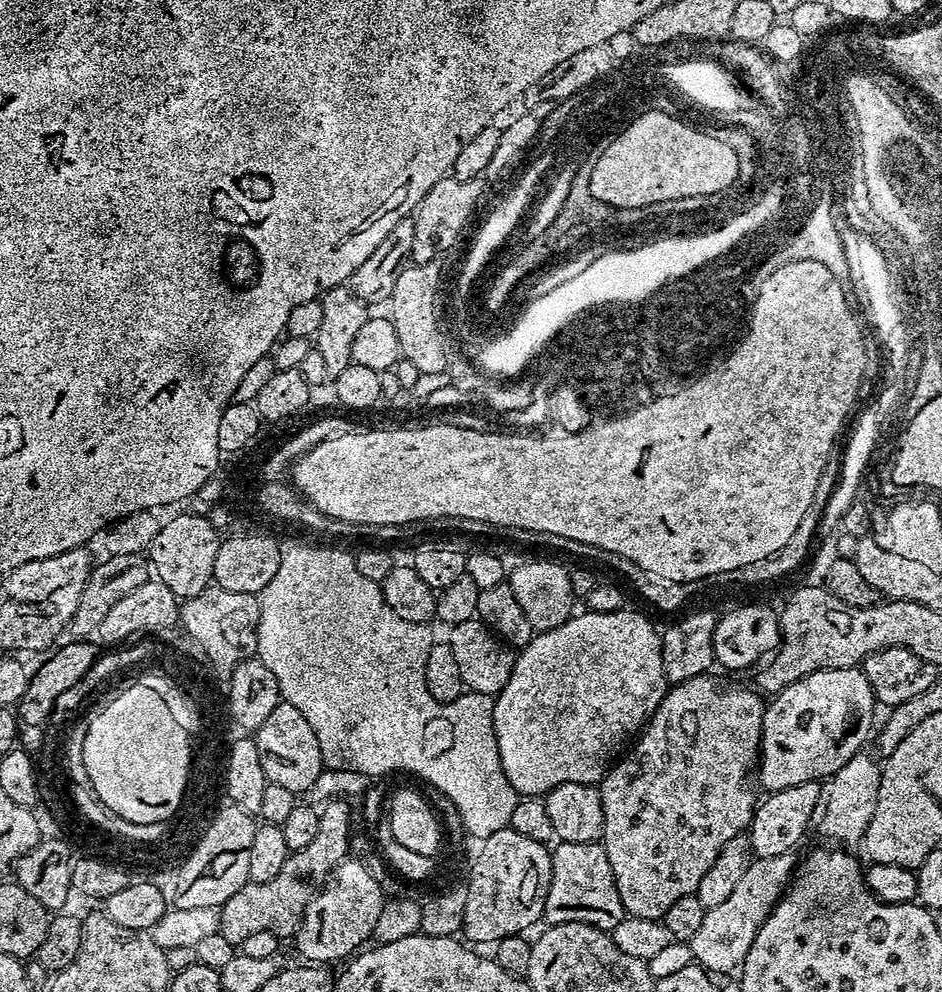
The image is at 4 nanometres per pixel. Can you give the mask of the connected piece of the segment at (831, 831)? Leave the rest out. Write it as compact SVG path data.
M861 750L854 758L842 766L831 776L826 784L826 799L822 804L824 817L820 820L820 828L826 837L840 842L842 846L859 845L866 834L866 826L870 826L870 818L874 818L874 806L878 806L878 786L880 785L880 773L882 771L879 763L875 764L867 751Z

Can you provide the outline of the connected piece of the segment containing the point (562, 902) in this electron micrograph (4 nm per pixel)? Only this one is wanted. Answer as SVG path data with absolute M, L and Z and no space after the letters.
M560 842L551 849L551 854L552 877L548 883L543 919L548 920L549 925L582 922L611 933L624 920L626 913L622 898L618 898L614 870L610 870L610 858L606 858L603 843Z

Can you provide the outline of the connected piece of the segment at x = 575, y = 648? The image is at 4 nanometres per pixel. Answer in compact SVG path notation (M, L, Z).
M621 610L602 614L601 612L581 611L582 614L573 614L568 620L562 622L557 628L537 631L532 641L515 653L512 661L510 676L502 690L497 692L492 706L492 729L496 735L496 745L500 755L500 765L510 782L510 786L524 798L543 797L551 788L562 786L566 782L578 782L579 784L599 785L604 779L617 755L616 747L624 739L635 737L643 729L645 723L654 714L654 710L662 702L664 693L670 687L670 681L664 676L662 670L662 646L660 645L661 633L640 612L628 612Z

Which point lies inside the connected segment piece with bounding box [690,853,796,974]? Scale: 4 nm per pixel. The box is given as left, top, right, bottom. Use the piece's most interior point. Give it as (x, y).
(727, 931)

